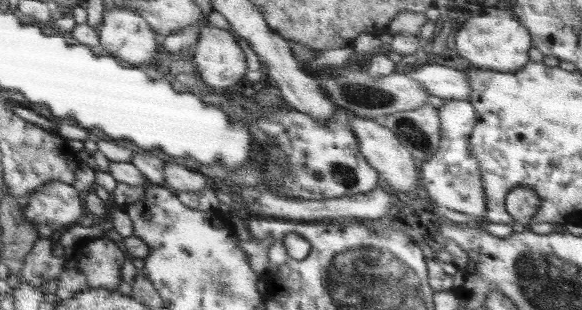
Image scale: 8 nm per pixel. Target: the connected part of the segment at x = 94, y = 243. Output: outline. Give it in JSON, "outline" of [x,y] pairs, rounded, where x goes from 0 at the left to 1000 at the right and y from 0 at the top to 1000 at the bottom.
{"outline":[[[177,761],[149,774],[119,829],[146,887],[153,935],[201,935],[210,903],[208,855],[215,848],[215,819],[206,787]]]}

